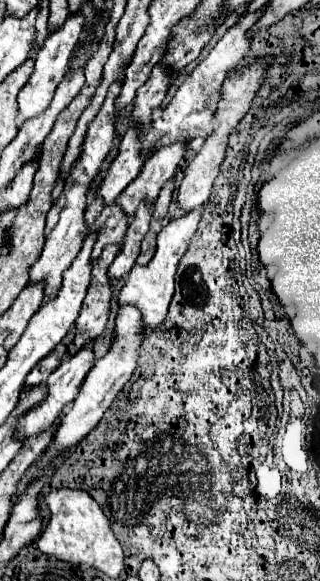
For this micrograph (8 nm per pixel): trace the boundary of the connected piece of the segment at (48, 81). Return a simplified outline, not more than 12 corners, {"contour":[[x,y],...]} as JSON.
{"contour":[[82,16],[46,38],[18,94],[18,120],[48,108],[80,40]]}

